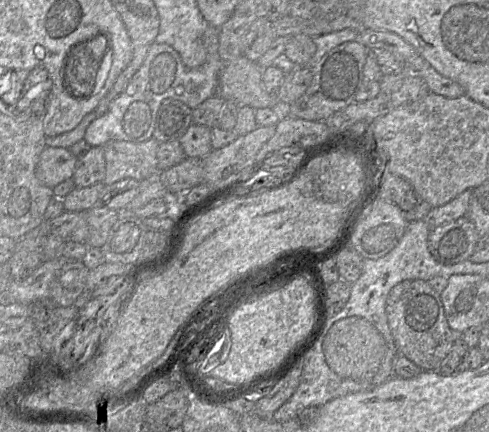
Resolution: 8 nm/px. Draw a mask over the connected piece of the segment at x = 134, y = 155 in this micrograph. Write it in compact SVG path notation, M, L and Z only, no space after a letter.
M153 137L141 143L132 143L122 140L109 141L103 146L105 158L104 185L112 185L123 179L143 181L158 172L157 150L159 142Z

